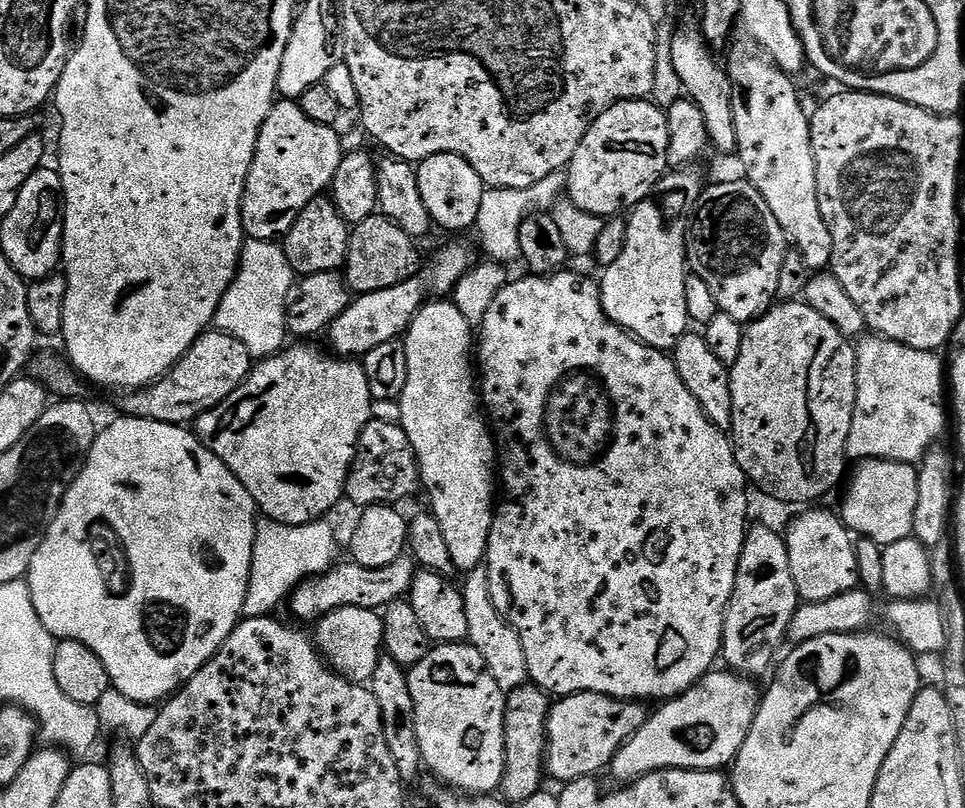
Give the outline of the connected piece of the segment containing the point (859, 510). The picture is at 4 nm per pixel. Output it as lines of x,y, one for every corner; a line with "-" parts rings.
865,460
857,468
852,480
847,481
849,484
840,509
841,520
848,530
874,541
881,548
909,539
918,504
917,467
893,460

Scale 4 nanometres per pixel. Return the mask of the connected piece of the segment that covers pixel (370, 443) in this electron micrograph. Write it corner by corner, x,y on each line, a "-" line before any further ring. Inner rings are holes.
379,418
368,422
357,440
356,455
344,480
344,496
357,508
389,503
391,499
406,498
419,489
419,469
405,432
397,423
384,422
-
400,485
400,488
398,486

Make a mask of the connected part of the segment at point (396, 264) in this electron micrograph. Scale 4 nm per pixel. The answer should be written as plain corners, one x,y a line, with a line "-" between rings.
383,214
366,218
351,229
348,237
348,253
342,269
343,279
353,293
363,294
398,286
417,275
422,259
416,253
417,241
404,233

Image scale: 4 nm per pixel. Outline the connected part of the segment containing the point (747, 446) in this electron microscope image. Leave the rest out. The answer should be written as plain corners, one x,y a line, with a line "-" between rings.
780,302
769,308
760,319
751,321
751,323
744,328
742,348
738,350
738,358
732,365
730,365
730,394
732,395
732,427
730,429
730,439
732,441
732,448
736,451
736,461
741,470
744,471
745,477
747,477
751,483
753,480
753,482
756,483
766,495
773,496
774,499
781,500
784,504
804,504
800,506
808,506
813,502
816,502
811,502
811,500
816,500
819,496
826,495
840,479
842,479
841,481
845,479
844,464
846,465
846,442
848,441
848,435
850,434
852,415
854,414
854,402
856,401
856,349
850,343
849,337
843,336
843,334
834,326
834,322
826,322
826,318
822,318
822,314
818,314
818,310
814,310
809,304
803,302

